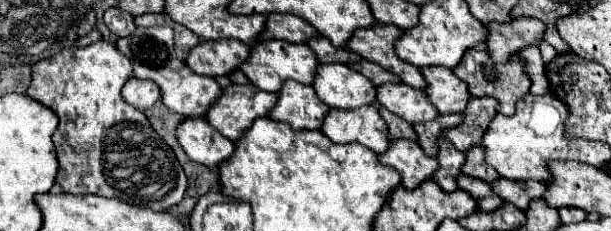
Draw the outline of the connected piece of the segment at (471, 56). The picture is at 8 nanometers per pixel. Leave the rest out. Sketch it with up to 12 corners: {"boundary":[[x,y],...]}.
{"boundary":[[470,48],[454,70],[476,98],[512,116],[532,86],[522,58]]}

